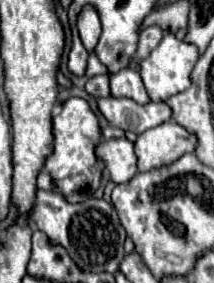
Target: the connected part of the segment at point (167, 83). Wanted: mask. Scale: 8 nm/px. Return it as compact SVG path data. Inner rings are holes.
M166 34L162 42L150 52L150 56L140 62L140 76L142 76L142 82L146 86L150 100L160 102L190 88L190 72L196 60L198 60L198 50L192 44L178 40L174 34Z

